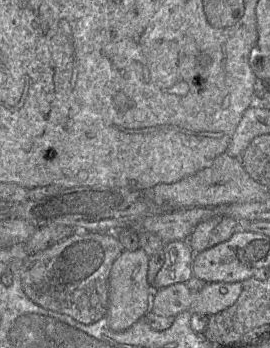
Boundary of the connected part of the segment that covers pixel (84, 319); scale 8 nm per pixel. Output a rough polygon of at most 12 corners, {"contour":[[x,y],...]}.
{"contour":[[75,230],[29,255],[25,294],[83,324],[107,315],[114,233]]}

